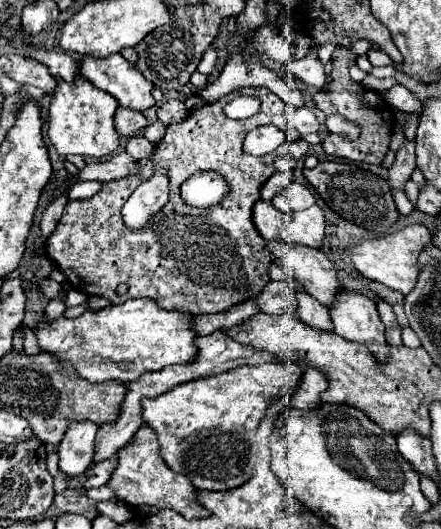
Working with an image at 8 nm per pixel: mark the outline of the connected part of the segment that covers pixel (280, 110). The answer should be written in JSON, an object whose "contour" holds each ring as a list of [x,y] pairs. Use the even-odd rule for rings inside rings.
{"contour":[[[264,87],[236,89],[230,95],[218,99],[214,103],[206,103],[198,109],[192,109],[184,121],[166,127],[166,135],[158,143],[154,143],[152,155],[138,161],[140,171],[136,175],[128,175],[122,179],[102,183],[102,189],[90,199],[68,201],[64,207],[62,219],[58,221],[54,233],[50,235],[50,241],[46,243],[46,255],[56,265],[60,265],[66,281],[72,283],[76,291],[80,291],[88,297],[90,295],[92,297],[94,295],[108,297],[112,303],[122,303],[124,299],[132,299],[132,297],[144,297],[144,299],[156,301],[162,309],[186,311],[186,313],[198,315],[198,313],[220,313],[220,311],[226,311],[238,303],[244,303],[244,301],[256,297],[262,291],[262,287],[268,283],[268,265],[274,259],[266,251],[266,241],[254,229],[252,207],[260,199],[260,195],[258,195],[260,185],[274,173],[274,165],[272,165],[272,155],[262,155],[262,157],[248,155],[248,153],[244,153],[242,143],[244,143],[246,133],[260,127],[260,125],[278,127],[286,135],[286,143],[300,137],[294,123],[292,123],[292,107],[284,99],[280,99],[276,93],[272,93]],[[240,93],[252,93],[252,95],[260,97],[262,109],[258,115],[242,119],[242,121],[228,119],[222,113],[222,107],[232,97],[236,97]],[[156,165],[162,165],[162,169],[170,171],[170,201],[164,207],[162,217],[158,221],[148,225],[144,231],[130,231],[122,225],[120,209],[126,203],[126,199],[132,195],[136,185],[142,183],[144,179],[148,179],[156,171]],[[206,169],[218,171],[230,181],[230,197],[226,197],[220,205],[208,207],[208,209],[188,207],[180,199],[180,183],[186,177],[190,177],[192,173],[206,171]],[[120,283],[128,285],[128,293],[124,297],[116,293],[116,287]]]}

